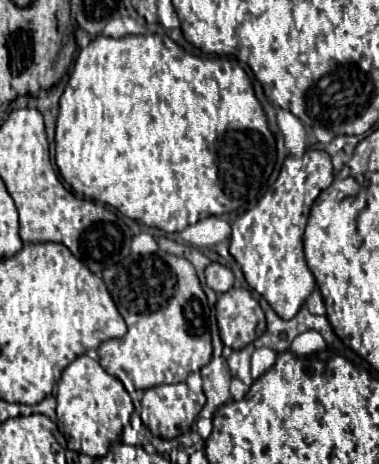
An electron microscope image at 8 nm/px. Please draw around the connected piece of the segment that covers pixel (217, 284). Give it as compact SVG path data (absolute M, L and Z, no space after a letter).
M211 262L211 264L207 266L205 278L207 278L207 280L205 280L207 286L209 286L211 290L215 290L217 294L223 294L223 292L231 290L231 288L233 288L233 282L235 282L233 272L231 272L227 266L221 266L221 264L217 264L217 262Z

